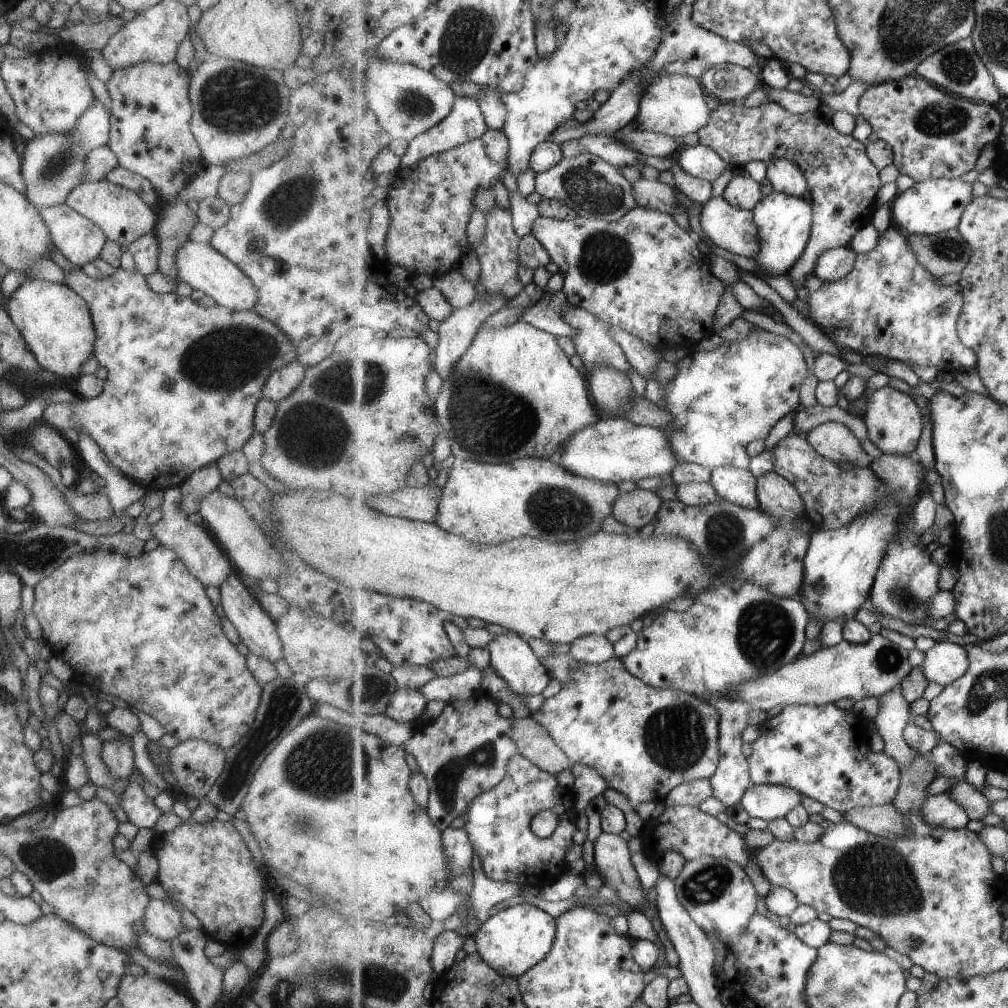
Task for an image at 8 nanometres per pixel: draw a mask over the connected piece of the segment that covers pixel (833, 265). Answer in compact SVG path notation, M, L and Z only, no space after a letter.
M852 246L827 250L817 266L816 275L824 281L833 283L848 277L857 265L859 252Z

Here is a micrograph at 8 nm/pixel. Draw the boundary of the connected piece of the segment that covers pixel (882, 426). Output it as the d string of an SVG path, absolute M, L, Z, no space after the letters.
M888 385L876 390L869 399L869 410L865 414L865 419L869 426L870 439L886 455L890 453L912 456L921 445L925 434L926 422L924 422L922 408L911 395L896 390L896 386Z

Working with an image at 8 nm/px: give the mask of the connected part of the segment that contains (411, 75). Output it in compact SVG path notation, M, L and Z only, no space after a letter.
M382 60L382 62L372 62L367 72L370 74L365 75L365 87L369 90L367 94L371 107L376 111L382 126L385 126L386 130L389 130L396 139L403 138L413 141L417 136L432 130L445 121L457 105L459 96L451 84L418 65Z

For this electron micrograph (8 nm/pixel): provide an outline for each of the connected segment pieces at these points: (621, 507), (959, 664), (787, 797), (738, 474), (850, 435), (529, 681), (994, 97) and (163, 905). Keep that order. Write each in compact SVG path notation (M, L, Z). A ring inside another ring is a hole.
M638 488L621 496L615 506L614 516L622 524L641 530L656 520L664 503L657 491Z
M942 641L927 651L922 668L932 682L947 687L965 677L972 665L967 647Z
M754 783L741 803L751 816L771 822L776 819L786 819L795 808L802 805L804 796L806 795L797 788Z
M731 466L718 467L713 470L711 481L722 498L751 509L762 509L759 478L751 470Z
M830 421L808 434L814 448L834 462L852 462L856 467L871 467L876 460L864 450L858 435L847 424Z
M518 633L497 636L489 646L494 668L521 695L541 695L552 672Z
M972 37L962 39L945 49L939 50L932 57L927 58L917 68L918 76L927 78L935 85L966 97L973 101L997 104L1002 100L1002 91L998 86L995 76L990 72L989 66L985 63L982 55L978 52L976 43Z
M150 899L145 910L145 932L161 941L172 941L185 931L182 914L174 902Z

